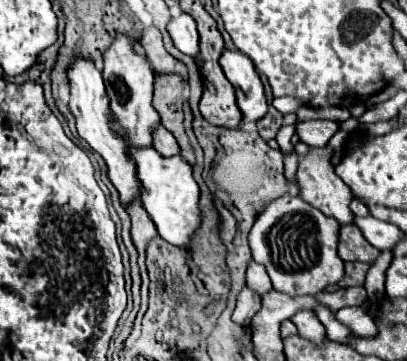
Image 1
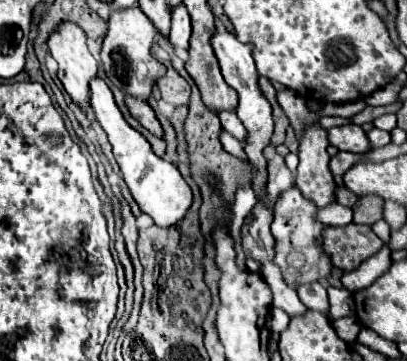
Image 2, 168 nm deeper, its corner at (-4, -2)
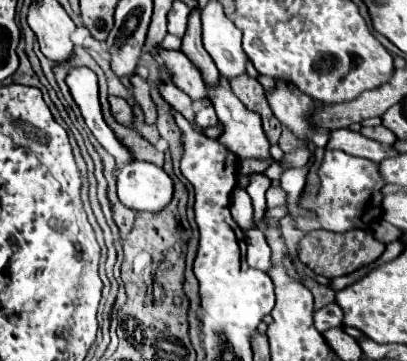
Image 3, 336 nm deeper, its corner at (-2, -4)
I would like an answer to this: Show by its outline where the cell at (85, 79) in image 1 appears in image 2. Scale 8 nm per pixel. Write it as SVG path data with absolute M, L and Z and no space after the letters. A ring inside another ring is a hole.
M63 21L55 27L55 31L51 33L49 41L49 53L51 57L57 61L59 69L57 69L57 75L65 87L65 91L73 97L73 101L79 103L79 107L83 109L83 113L87 113L91 117L91 107L89 107L89 79L93 79L93 75L97 75L97 61L93 59L91 51L87 49L87 43L85 43L85 31L71 23L71 21Z

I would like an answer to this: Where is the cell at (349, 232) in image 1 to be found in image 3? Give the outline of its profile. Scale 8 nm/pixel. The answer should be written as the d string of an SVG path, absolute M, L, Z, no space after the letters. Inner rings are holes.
M317 229L317 231L307 233L299 243L299 259L307 267L311 267L317 275L325 275L329 279L353 273L373 263L383 251L385 251L385 245L377 241L371 235L371 231L365 231L365 229L351 229L347 233L331 233L325 229Z

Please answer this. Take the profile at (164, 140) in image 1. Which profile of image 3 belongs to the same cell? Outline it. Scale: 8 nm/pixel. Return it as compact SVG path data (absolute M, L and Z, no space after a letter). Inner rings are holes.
M113 95L109 97L109 103L111 103L111 111L113 111L115 119L117 119L121 125L131 127L131 125L133 125L133 119L135 119L131 105L129 105L125 99L121 99L121 97L113 97Z

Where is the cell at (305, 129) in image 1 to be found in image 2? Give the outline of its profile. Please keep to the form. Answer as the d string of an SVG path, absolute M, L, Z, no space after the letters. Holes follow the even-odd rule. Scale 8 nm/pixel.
M343 125L343 127L331 127L329 129L329 143L337 147L339 151L351 151L351 153L369 153L371 143L365 135L365 131L355 125Z

